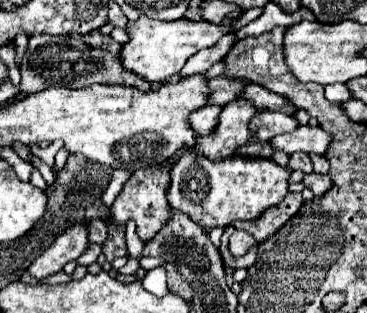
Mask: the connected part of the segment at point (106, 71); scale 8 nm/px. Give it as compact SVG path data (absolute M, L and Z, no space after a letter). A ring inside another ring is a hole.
M34 34L30 36L28 50L22 62L22 84L20 92L40 92L50 86L66 86L66 88L86 88L92 84L124 84L134 86L138 90L150 90L152 82L136 76L134 72L126 72L120 62L120 54L112 54L104 48L92 48L74 36L50 36L50 34ZM26 66L38 66L38 76L34 70Z

